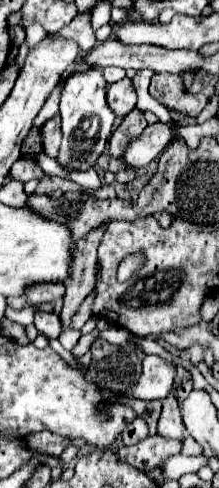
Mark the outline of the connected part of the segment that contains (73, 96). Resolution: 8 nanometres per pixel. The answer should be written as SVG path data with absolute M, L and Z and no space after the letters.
M84 71L82 75L72 75L66 81L66 87L60 95L60 117L62 145L56 161L66 171L88 171L104 153L114 125L114 113L106 103L106 81L102 71Z

